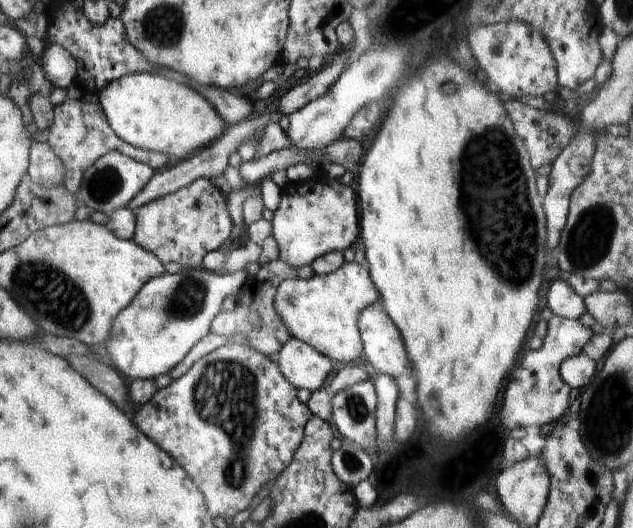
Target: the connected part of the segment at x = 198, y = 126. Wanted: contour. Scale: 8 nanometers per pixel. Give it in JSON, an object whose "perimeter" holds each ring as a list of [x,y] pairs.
{"perimeter":[[[137,73],[114,80],[97,96],[113,132],[131,146],[186,159],[216,140],[224,131],[215,107],[194,88],[163,75]]]}

